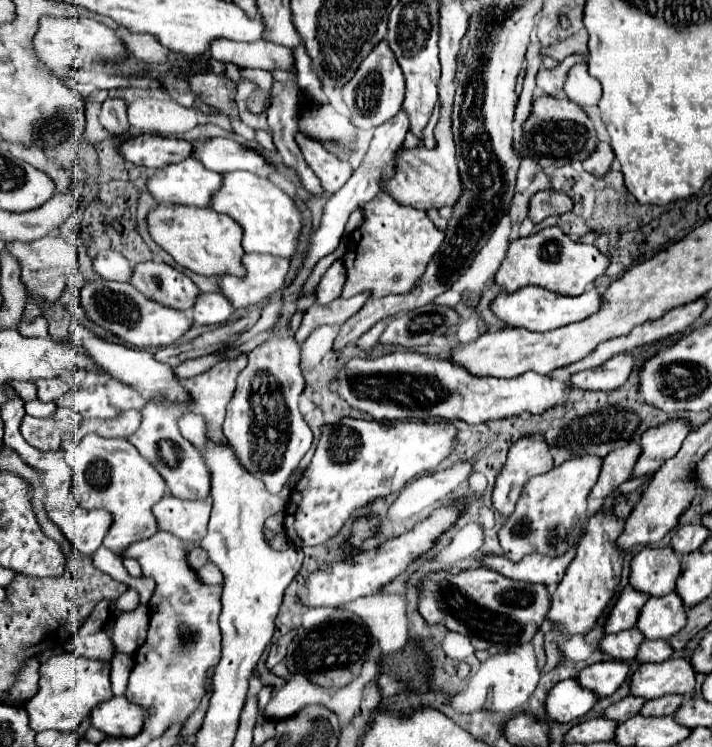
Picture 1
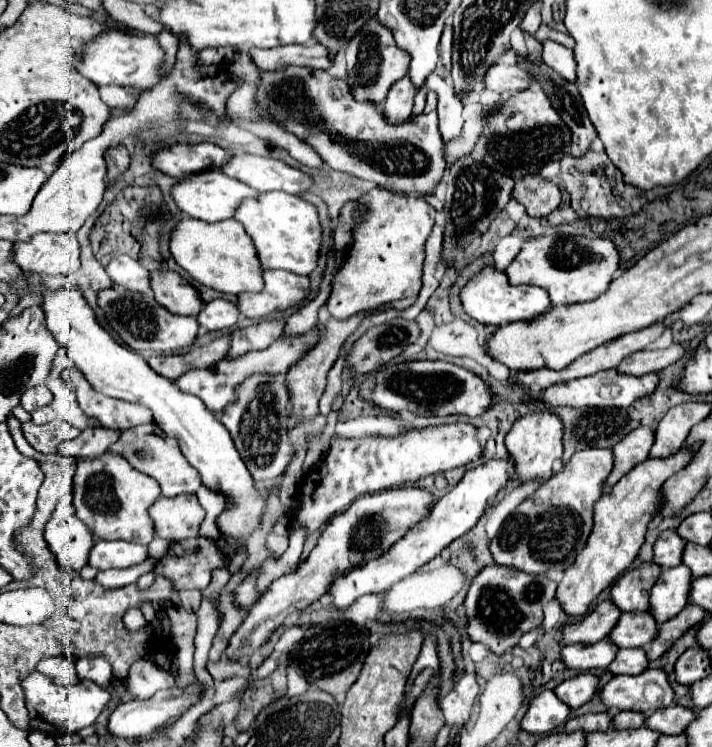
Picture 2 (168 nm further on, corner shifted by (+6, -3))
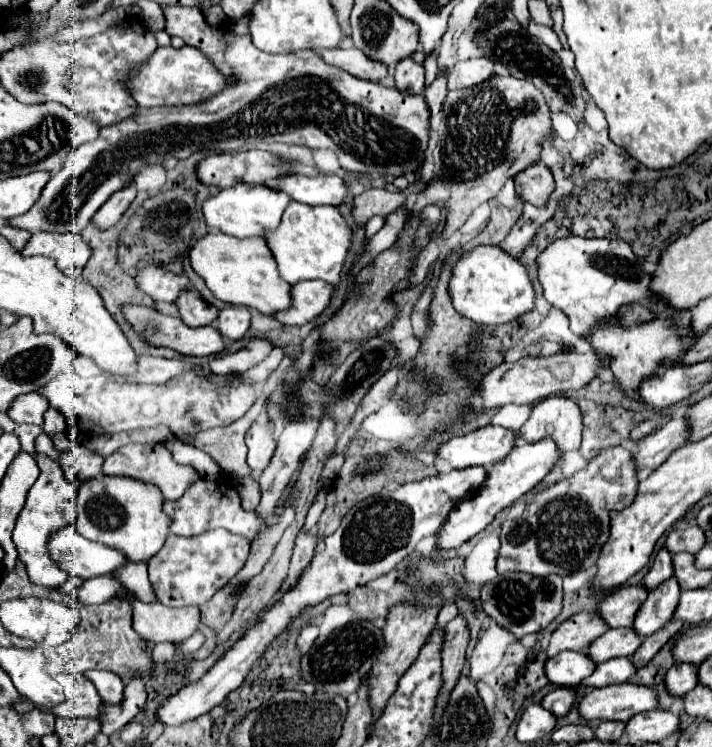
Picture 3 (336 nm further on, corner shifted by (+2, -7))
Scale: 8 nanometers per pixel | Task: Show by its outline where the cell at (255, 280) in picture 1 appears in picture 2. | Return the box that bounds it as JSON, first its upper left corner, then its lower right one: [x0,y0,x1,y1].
[238,270,310,318]

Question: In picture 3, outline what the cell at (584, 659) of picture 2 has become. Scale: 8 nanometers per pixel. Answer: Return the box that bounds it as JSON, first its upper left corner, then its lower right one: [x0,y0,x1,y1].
[546,652,596,688]

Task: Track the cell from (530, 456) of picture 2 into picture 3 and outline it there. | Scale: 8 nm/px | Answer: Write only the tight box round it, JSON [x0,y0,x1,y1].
[520,396,582,454]

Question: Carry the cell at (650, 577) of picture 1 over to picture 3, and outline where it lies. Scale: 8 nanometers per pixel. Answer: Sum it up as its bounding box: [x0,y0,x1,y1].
[598,584,648,628]

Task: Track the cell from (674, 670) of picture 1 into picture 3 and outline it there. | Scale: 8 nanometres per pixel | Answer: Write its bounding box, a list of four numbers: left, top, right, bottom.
[580,684,658,722]

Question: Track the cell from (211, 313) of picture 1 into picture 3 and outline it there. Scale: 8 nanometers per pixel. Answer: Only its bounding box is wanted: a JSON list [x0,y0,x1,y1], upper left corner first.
[218,306,250,340]

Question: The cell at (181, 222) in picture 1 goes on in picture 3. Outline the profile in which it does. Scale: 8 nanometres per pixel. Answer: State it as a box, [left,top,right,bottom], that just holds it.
[190,232,290,316]

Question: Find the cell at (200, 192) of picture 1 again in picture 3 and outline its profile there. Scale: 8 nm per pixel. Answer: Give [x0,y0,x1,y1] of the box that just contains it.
[202,182,288,236]

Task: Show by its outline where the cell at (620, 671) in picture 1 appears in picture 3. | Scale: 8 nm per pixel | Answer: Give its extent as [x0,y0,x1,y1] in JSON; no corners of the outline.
[540,688,576,718]

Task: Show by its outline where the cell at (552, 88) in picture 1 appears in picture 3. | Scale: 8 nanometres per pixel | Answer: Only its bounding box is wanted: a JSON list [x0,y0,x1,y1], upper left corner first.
[448,58,496,90]

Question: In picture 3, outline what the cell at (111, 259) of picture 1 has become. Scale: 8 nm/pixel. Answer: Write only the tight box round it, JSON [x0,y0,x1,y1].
[134,266,192,303]

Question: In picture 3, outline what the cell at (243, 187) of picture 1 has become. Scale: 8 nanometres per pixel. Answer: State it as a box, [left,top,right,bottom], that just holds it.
[264,202,350,284]

